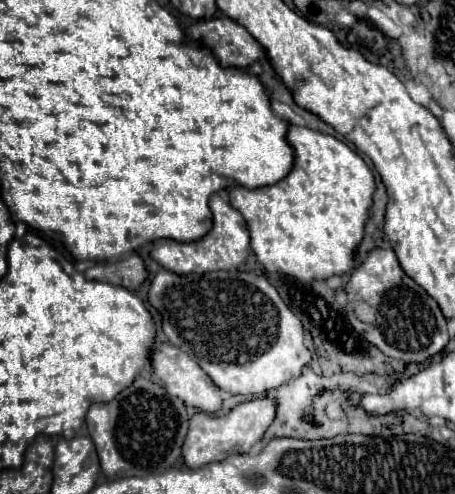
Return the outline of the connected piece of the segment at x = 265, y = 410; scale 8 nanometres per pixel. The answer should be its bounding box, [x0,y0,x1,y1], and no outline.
[183,398,275,468]

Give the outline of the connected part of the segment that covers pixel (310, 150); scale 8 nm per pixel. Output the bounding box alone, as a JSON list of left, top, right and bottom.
[231,126,377,282]

